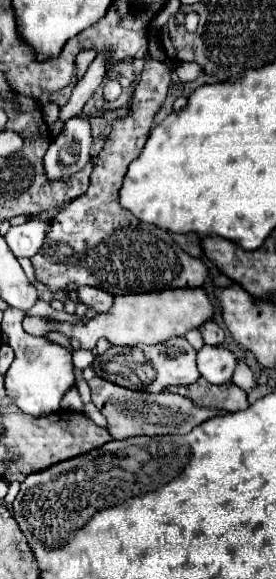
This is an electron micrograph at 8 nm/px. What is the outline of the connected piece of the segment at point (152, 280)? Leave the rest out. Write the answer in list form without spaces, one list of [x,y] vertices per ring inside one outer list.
[[[147,55],[140,78],[127,115],[113,121],[107,143],[103,145],[101,153],[95,155],[95,169],[91,173],[91,185],[89,185],[87,193],[79,199],[73,199],[65,209],[61,209],[53,217],[51,227],[47,231],[47,237],[45,237],[39,253],[35,257],[31,257],[35,277],[41,283],[45,283],[51,291],[75,291],[77,287],[91,285],[91,287],[99,287],[111,295],[117,295],[117,289],[121,293],[149,293],[149,291],[175,289],[175,287],[201,287],[209,275],[209,269],[205,267],[205,263],[187,255],[165,229],[159,229],[157,225],[147,225],[147,223],[135,219],[133,213],[129,213],[127,209],[123,209],[119,205],[119,189],[123,185],[123,177],[127,173],[129,163],[135,157],[139,157],[139,153],[149,137],[153,117],[159,113],[159,109],[165,103],[167,89],[171,85],[171,71],[165,63]]]

